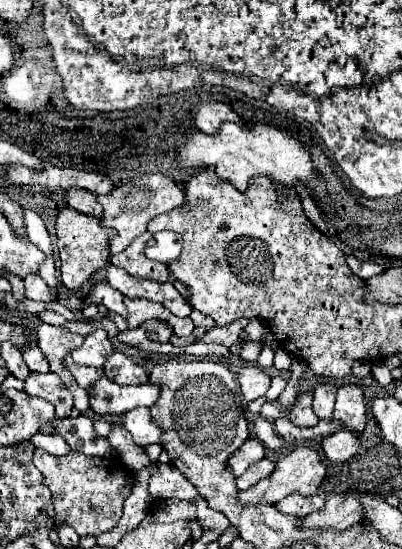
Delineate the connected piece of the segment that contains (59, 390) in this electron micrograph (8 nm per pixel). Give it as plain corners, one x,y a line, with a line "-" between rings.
29,373
25,379
25,393
49,401
55,407
57,419
71,417
73,395
65,389
65,385
61,385
61,379
55,373

